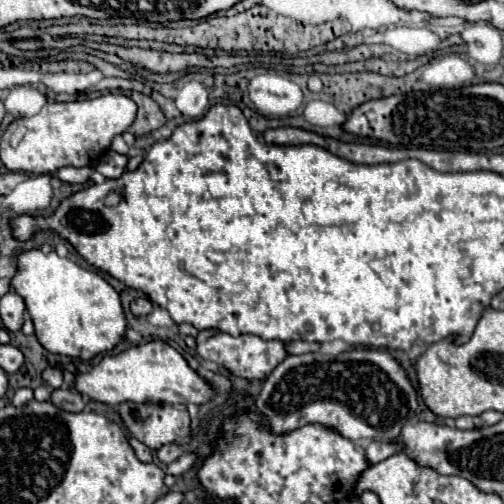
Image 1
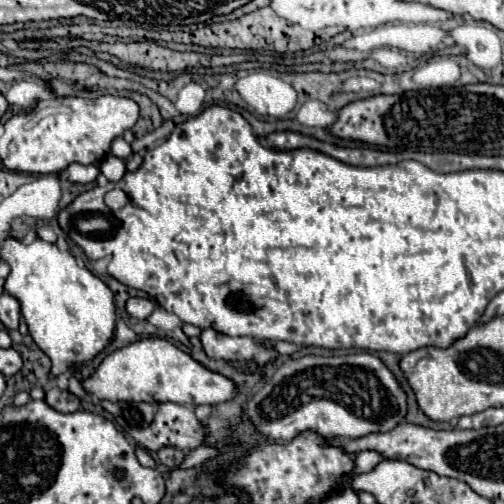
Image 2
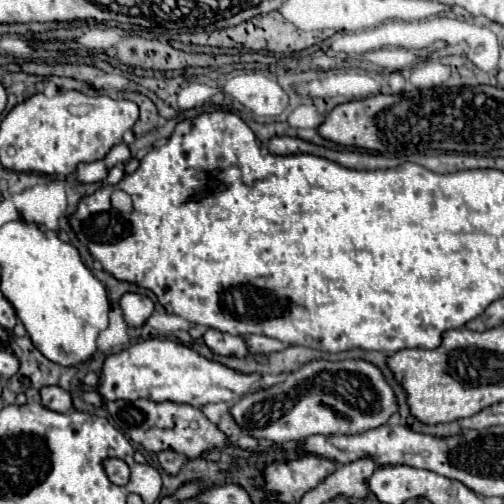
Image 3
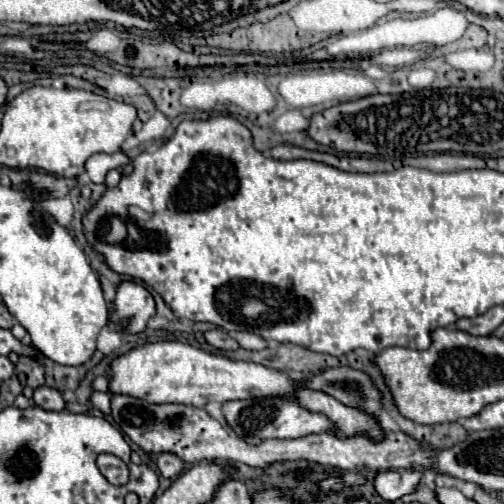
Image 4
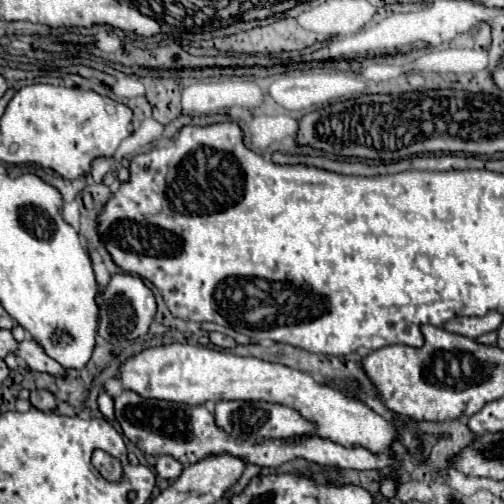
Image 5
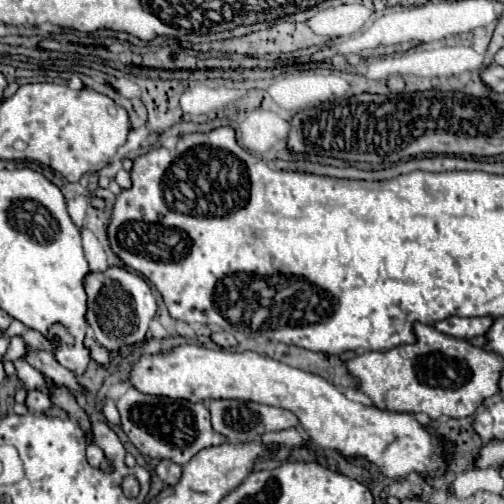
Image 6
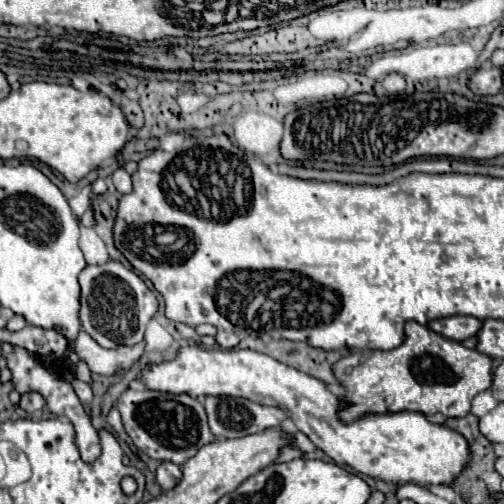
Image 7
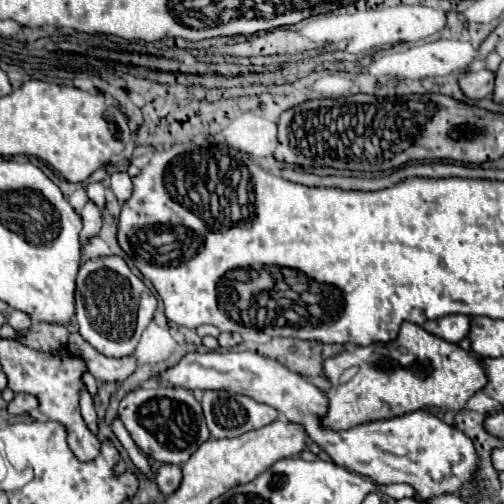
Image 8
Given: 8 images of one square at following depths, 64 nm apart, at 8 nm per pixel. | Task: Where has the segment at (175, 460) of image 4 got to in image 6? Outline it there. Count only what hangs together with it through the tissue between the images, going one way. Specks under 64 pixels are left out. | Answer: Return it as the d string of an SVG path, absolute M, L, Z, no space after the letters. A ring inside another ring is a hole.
M160 460L160 464L156 466L156 474L164 482L164 486L172 486L172 484L176 484L180 480L182 466L178 466L172 460Z

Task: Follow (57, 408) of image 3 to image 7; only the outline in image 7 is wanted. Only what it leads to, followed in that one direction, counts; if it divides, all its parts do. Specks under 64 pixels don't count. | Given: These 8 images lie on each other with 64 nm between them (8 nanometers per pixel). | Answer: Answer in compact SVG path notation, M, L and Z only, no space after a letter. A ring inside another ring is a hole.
M28 392L28 394L22 394L18 406L26 412L36 412L36 410L42 410L44 408L44 398L36 392Z

